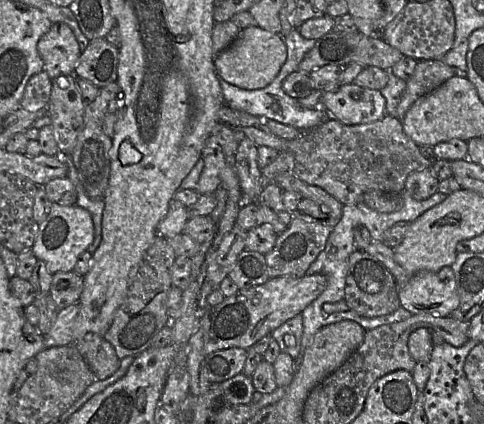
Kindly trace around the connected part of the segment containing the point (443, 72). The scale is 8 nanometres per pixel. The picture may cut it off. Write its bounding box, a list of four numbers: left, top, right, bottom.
[397,60,466,118]

